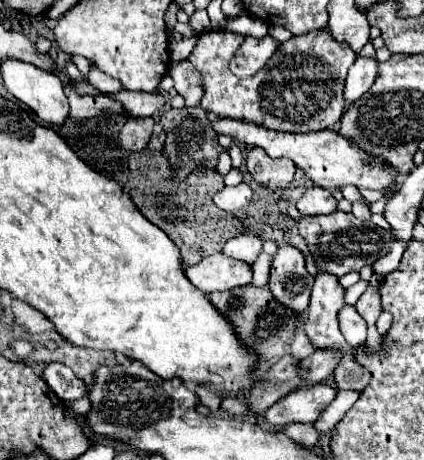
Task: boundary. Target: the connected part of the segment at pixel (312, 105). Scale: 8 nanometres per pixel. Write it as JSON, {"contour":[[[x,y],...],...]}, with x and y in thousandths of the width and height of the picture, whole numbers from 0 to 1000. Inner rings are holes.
{"contour":[[[771,63],[733,67],[663,93],[663,102],[606,163],[587,172],[559,172],[540,154],[540,133],[568,93],[573,80],[545,67],[488,67],[469,76],[469,93],[446,128],[483,176],[474,233],[488,246],[559,263],[592,263],[630,280],[686,289],[757,285],[804,259],[814,233],[814,167],[842,124],[828,102],[795,93]]]}

